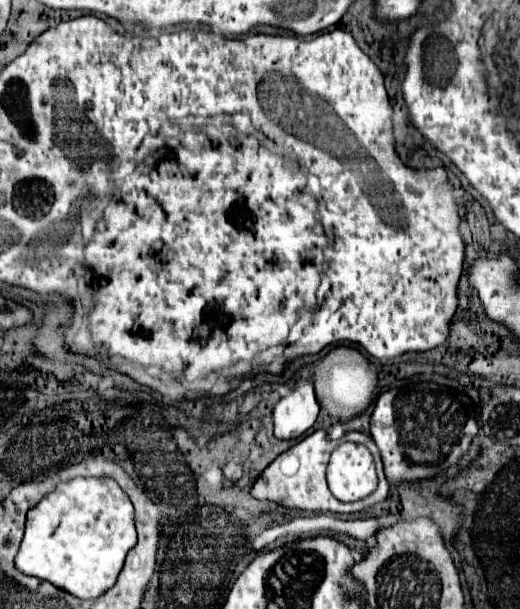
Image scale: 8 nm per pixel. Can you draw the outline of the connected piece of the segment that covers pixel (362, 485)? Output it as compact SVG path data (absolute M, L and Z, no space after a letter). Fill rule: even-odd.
M339 445L327 467L327 483L331 493L341 501L357 501L373 493L377 485L375 463L363 445Z

